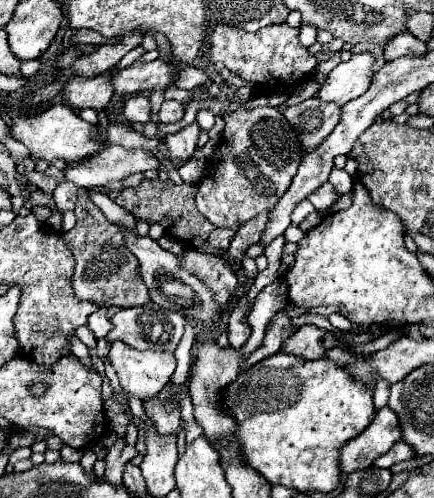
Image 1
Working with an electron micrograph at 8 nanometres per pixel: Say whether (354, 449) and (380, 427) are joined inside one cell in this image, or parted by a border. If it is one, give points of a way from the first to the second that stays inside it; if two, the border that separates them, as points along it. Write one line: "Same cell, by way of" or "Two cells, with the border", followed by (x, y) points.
Same cell, by way of (367, 439)

